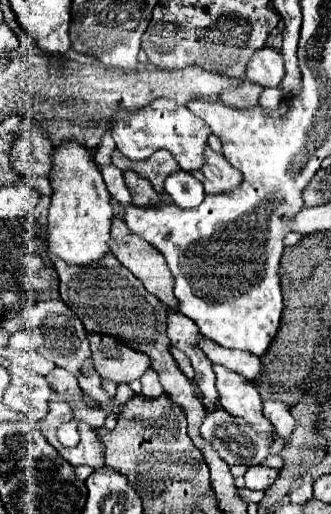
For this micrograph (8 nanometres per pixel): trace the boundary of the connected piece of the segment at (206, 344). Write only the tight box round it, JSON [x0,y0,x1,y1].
[198,335,260,379]

